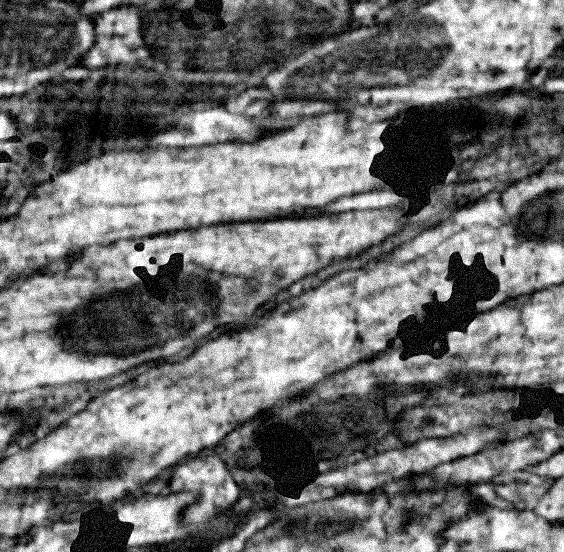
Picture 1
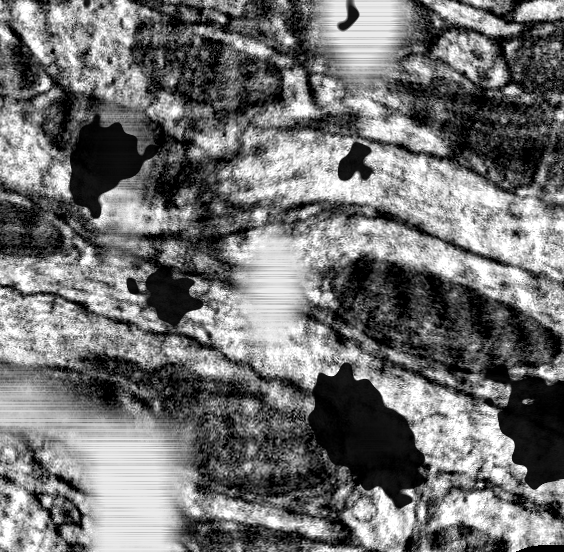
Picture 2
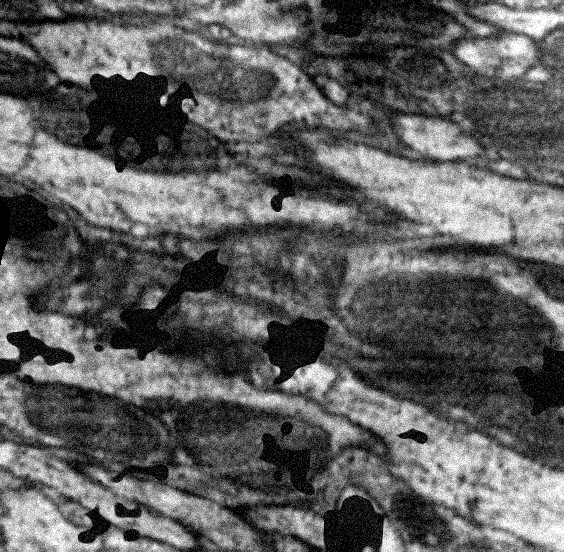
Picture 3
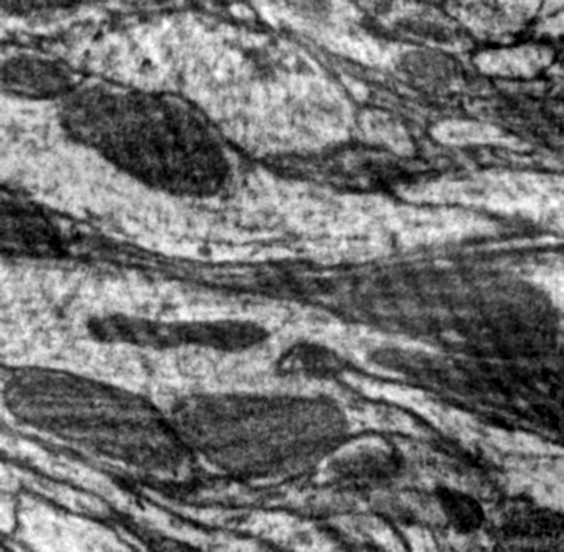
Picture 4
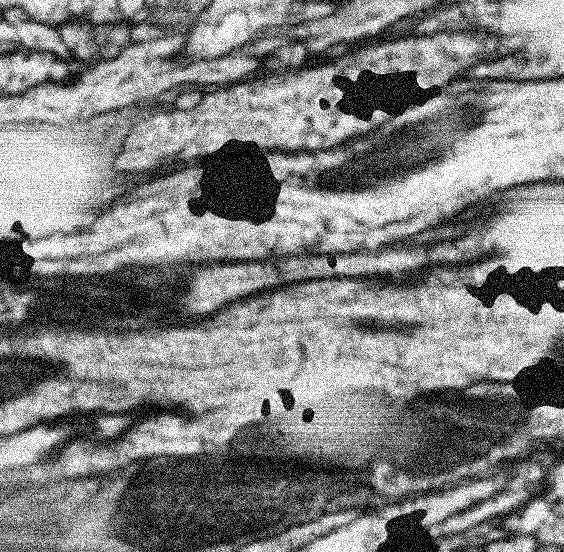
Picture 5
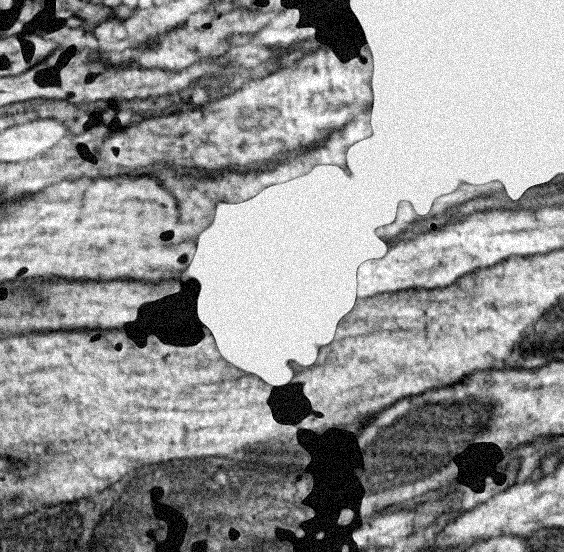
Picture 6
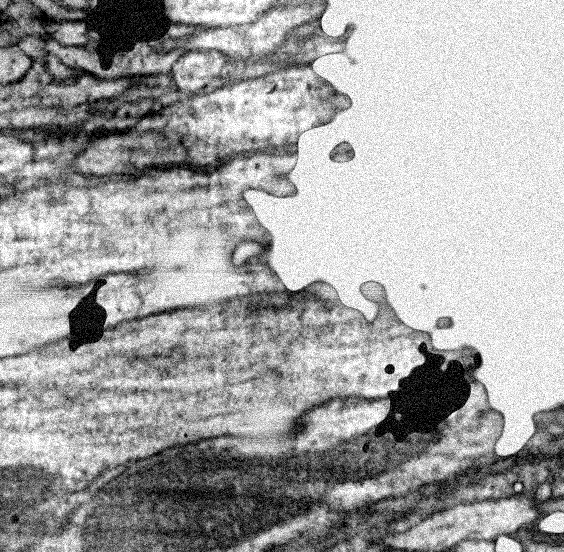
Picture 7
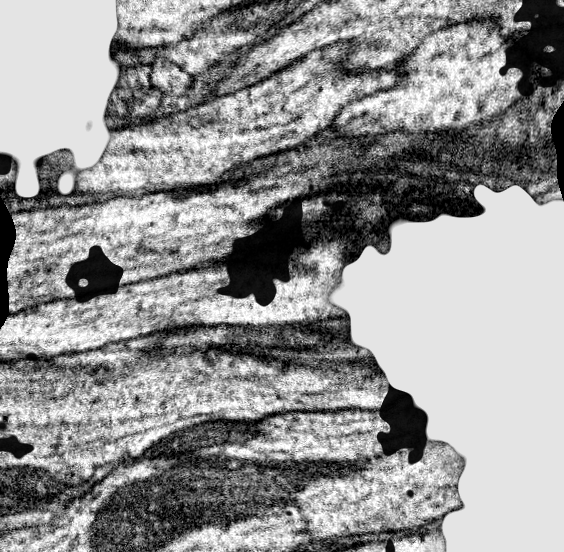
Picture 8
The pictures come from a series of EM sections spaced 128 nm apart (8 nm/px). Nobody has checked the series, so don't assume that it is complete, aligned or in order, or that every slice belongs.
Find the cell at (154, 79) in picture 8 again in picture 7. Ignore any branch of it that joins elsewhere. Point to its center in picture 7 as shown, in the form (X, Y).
(195, 70)

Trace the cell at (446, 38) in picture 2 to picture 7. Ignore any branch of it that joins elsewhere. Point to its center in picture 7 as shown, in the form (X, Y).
(0, 67)

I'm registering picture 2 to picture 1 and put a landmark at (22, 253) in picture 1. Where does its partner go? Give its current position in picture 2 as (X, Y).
(551, 269)

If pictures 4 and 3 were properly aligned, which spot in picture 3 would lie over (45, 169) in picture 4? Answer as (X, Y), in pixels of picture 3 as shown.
(34, 161)

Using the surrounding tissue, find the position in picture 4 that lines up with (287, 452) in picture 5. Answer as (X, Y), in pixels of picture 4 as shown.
(302, 444)

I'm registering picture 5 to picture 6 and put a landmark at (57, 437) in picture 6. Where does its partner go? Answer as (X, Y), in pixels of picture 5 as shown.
(51, 424)

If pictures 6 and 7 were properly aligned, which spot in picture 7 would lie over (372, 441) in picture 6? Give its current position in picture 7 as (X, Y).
(362, 432)

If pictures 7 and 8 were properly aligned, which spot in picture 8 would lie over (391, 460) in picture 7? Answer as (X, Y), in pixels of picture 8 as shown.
(389, 467)

